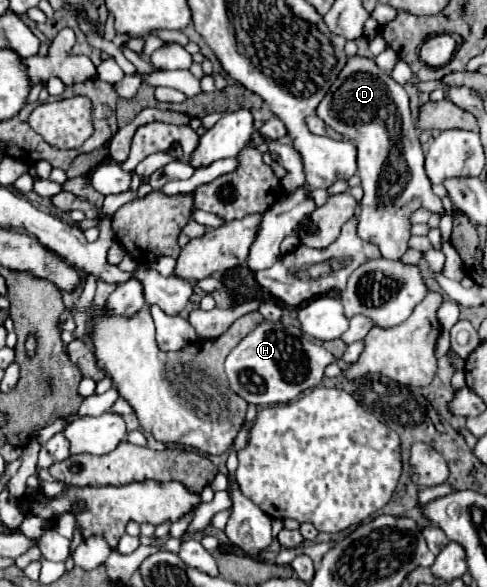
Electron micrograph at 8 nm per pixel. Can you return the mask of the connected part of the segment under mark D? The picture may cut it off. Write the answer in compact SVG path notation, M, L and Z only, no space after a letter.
M351 56L339 72L337 82L333 82L321 100L317 116L357 146L359 176L365 190L357 226L359 236L377 244L383 258L399 260L407 250L411 228L409 214L417 208L425 208L439 216L445 214L441 198L433 194L423 168L421 142L411 118L405 88L377 68L373 58Z

